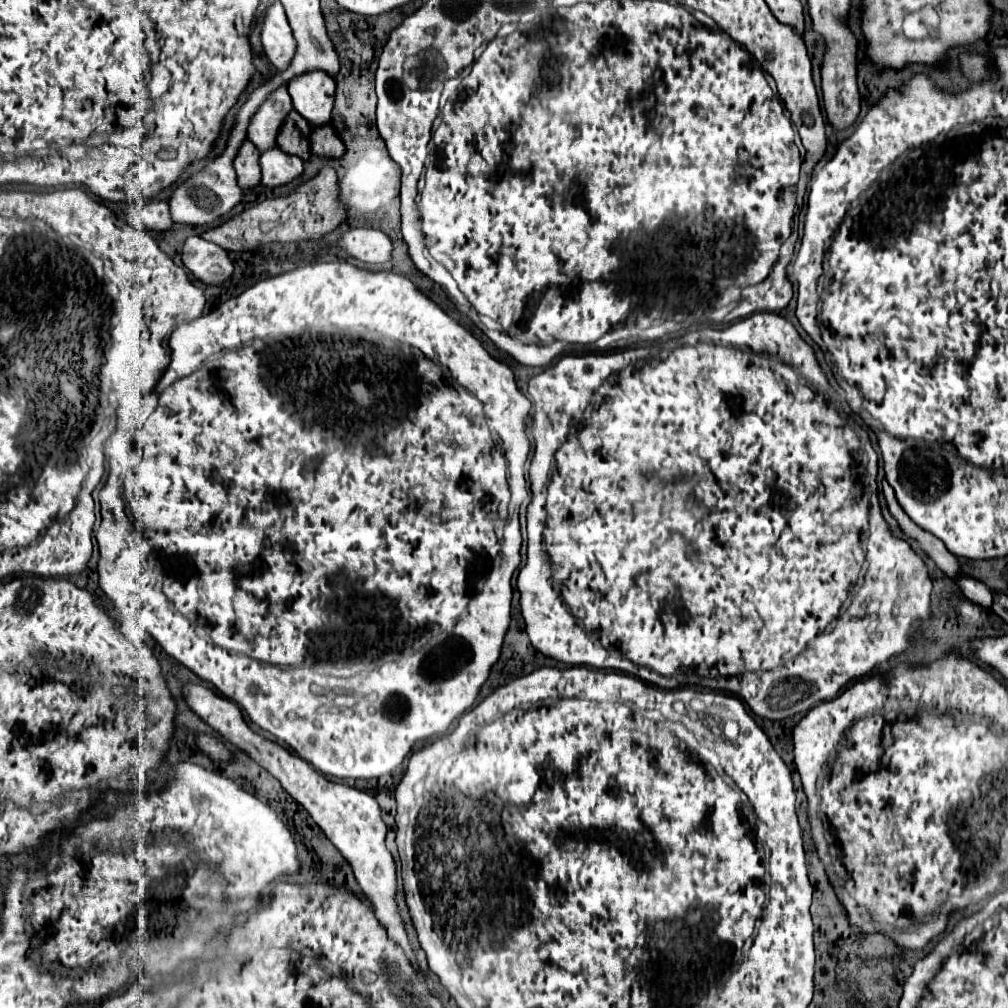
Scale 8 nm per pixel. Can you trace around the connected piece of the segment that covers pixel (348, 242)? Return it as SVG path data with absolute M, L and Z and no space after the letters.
M352 229L344 233L338 243L348 255L356 257L364 265L380 265L390 259L392 243L390 239L376 229Z

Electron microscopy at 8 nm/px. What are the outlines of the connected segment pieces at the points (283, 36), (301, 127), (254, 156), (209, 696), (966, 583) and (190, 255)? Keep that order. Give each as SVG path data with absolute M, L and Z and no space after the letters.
M278 1L266 9L260 37L262 37L266 57L272 61L272 65L278 71L288 69L296 51L296 39L288 25L284 7Z
M292 111L286 117L286 123L278 135L278 147L288 153L288 155L296 155L302 161L310 159L310 131L312 125L300 117L296 111Z
M244 141L244 145L240 147L236 159L234 159L234 167L238 173L238 183L242 187L242 191L254 191L256 187L262 185L262 169L258 163L258 149L254 149L254 145L250 145L250 141Z
M186 685L184 695L186 695L190 709L200 719L204 719L228 743L232 743L234 747L244 751L250 759L254 759L260 767L264 767L270 775L274 775L280 781L280 785L310 813L310 817L320 825L320 829L326 833L326 837L336 845L336 849L352 865L352 871L354 871L362 891L370 899L378 921L382 921L382 925L386 925L386 931L390 933L390 937L404 947L406 955L416 965L414 951L410 947L410 941L408 941L408 935L406 935L406 929L404 929L404 923L402 923L402 917L400 917L398 905L396 905L396 865L394 865L390 851L384 845L386 823L380 817L380 807L378 807L376 799L364 791L350 787L350 785L328 781L298 755L292 755L282 745L256 735L244 721L242 711L238 709L236 703L214 695L210 689L206 689L202 685Z
M960 575L960 577L956 579L956 583L960 585L960 589L964 591L964 595L966 595L970 601L974 601L974 603L978 603L978 605L982 605L982 607L992 607L994 595L992 595L992 589L990 589L988 585L984 585L984 583L978 581L978 579L972 579L972 577L968 577L968 575Z
M202 237L186 239L182 249L182 263L204 285L220 285L234 271L228 253L218 245L204 241Z

